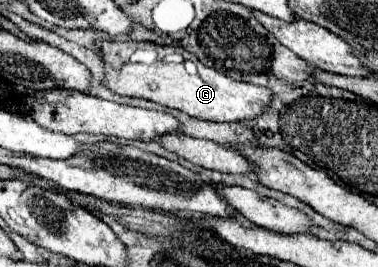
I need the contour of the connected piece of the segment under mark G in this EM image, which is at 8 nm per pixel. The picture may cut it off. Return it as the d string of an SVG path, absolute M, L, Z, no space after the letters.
M99 41L99 49L105 61L105 81L111 91L129 97L145 97L197 119L225 123L255 119L267 111L267 101L271 101L271 91L267 87L235 81L205 67L193 53L175 45L161 47L149 41Z

